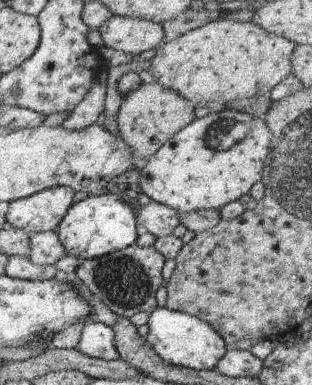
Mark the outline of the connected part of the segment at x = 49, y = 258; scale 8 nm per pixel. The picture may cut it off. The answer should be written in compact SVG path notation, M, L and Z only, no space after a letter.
M56 231L35 232L29 238L29 260L39 266L51 266L67 255Z

